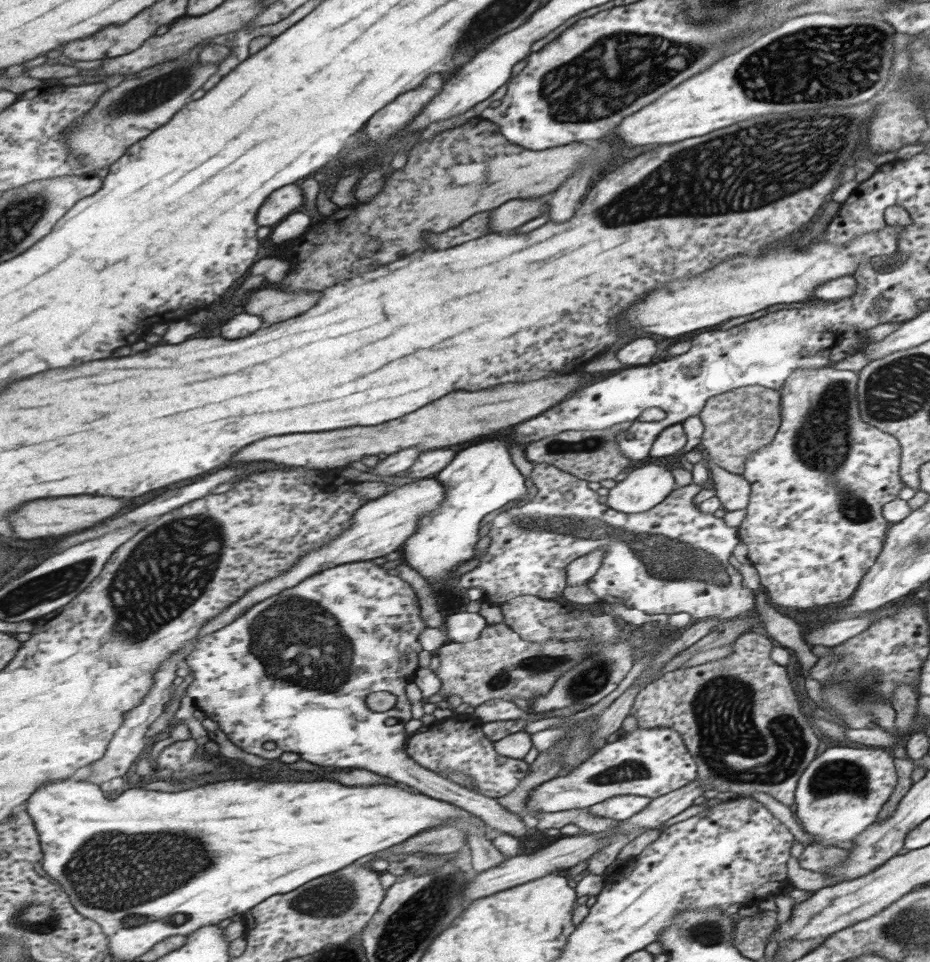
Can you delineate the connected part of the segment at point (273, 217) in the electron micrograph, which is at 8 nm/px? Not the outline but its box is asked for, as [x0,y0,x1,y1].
[260,184,306,228]

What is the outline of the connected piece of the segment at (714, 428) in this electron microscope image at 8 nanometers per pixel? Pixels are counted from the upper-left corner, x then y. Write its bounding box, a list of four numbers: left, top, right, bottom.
[699,385,781,475]

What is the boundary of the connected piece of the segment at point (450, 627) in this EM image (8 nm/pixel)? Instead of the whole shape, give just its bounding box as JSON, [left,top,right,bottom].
[444,612,487,643]

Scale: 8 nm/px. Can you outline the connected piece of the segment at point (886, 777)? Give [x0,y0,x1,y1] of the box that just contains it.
[795,743,899,847]

